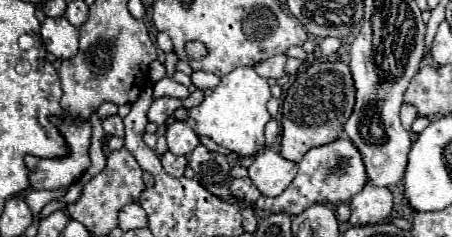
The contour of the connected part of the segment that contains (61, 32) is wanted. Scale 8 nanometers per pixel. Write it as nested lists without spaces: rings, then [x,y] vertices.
[[[46,18],[42,24],[42,42],[58,60],[68,60],[78,52],[78,30],[62,18]]]

